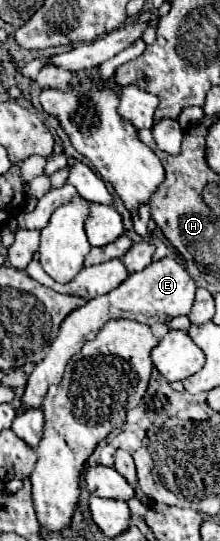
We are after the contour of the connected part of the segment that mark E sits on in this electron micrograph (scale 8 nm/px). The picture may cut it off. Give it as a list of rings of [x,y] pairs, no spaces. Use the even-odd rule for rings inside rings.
[[[161,259],[161,261],[153,261],[143,271],[129,275],[113,291],[109,291],[105,295],[99,295],[99,297],[87,301],[83,307],[71,311],[65,317],[65,321],[61,323],[59,335],[55,337],[47,357],[41,363],[35,365],[35,371],[31,373],[27,385],[25,385],[25,391],[21,395],[19,411],[41,407],[49,385],[61,381],[67,361],[75,353],[81,351],[85,341],[95,339],[97,333],[101,331],[101,327],[107,321],[111,321],[111,319],[135,319],[135,321],[139,321],[143,325],[149,325],[149,327],[157,325],[157,323],[167,323],[169,319],[173,319],[177,315],[189,315],[195,291],[197,291],[197,287],[195,287],[193,279],[189,277],[189,273],[175,259]]]

